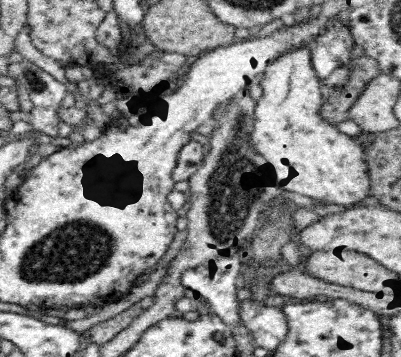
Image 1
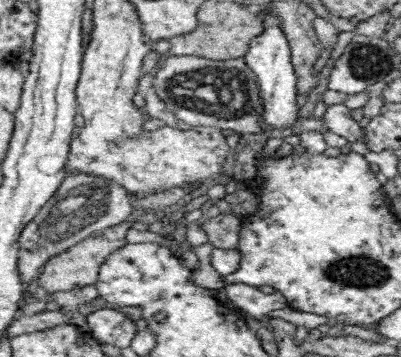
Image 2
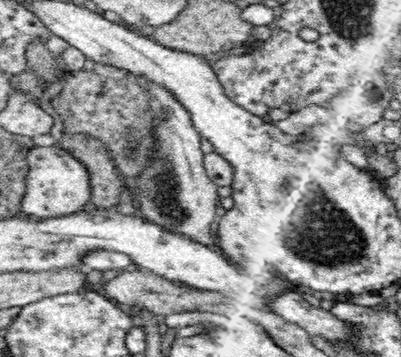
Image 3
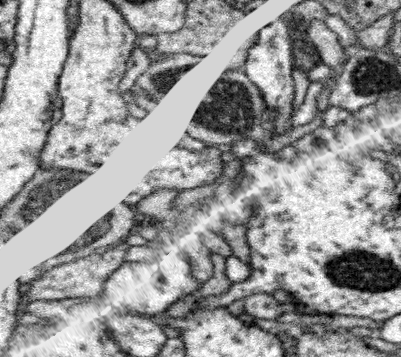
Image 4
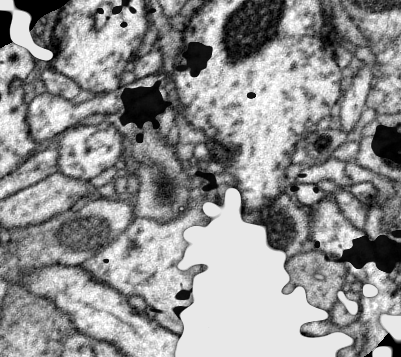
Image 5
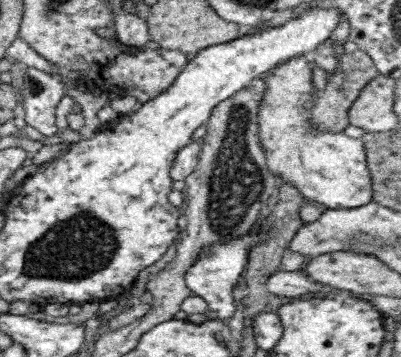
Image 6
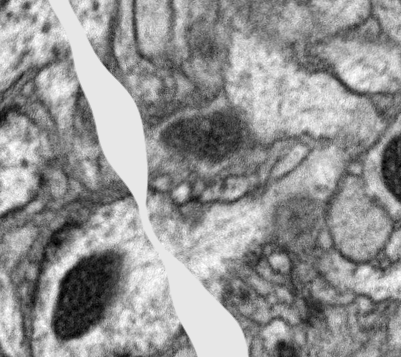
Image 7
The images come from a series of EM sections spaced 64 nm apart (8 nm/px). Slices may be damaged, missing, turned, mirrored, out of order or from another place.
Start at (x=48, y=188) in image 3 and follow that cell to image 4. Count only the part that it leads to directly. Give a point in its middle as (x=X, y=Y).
(x=96, y=136)

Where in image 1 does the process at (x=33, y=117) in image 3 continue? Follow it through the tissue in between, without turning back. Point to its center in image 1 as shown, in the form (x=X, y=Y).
(x=372, y=112)

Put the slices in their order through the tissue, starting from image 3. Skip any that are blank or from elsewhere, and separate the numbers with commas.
3, 6, 1, 7, 5, 4, 2

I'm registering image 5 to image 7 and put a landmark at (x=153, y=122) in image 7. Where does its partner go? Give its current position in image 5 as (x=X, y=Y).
(x=126, y=141)

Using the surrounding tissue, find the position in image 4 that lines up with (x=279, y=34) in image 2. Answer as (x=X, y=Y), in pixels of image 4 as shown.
(x=278, y=44)

